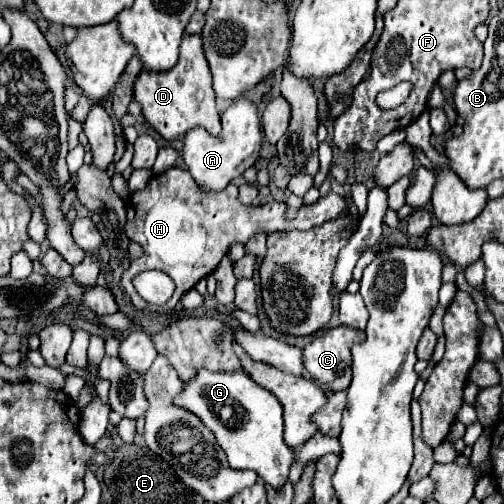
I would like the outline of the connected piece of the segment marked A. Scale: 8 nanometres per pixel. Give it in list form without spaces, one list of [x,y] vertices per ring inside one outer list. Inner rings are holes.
[[[241,96],[221,114],[223,130],[219,136],[209,136],[203,128],[193,128],[185,136],[183,160],[193,176],[195,184],[201,192],[221,192],[227,184],[231,184],[237,176],[241,176],[247,168],[255,164],[261,150],[261,120],[257,116],[257,108],[251,100]]]

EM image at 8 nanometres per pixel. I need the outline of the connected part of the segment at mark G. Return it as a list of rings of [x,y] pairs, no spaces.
[[[197,370],[197,376],[185,382],[183,392],[173,400],[173,404],[193,412],[213,434],[217,444],[229,458],[229,466],[235,470],[255,470],[267,484],[273,488],[281,488],[289,478],[289,468],[295,460],[293,450],[283,440],[283,408],[279,400],[265,388],[261,388],[255,380],[251,380],[243,370],[237,372],[211,372],[211,370]]]

